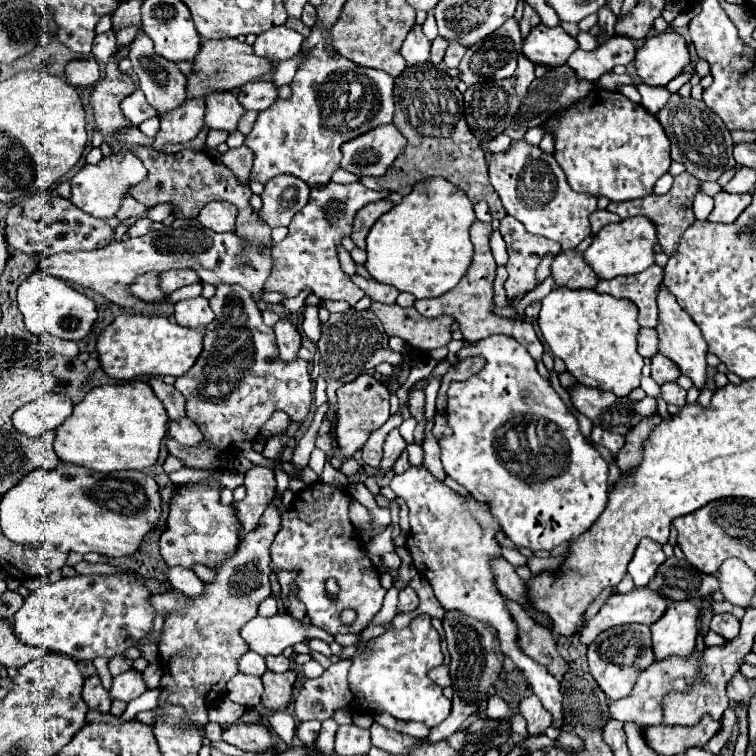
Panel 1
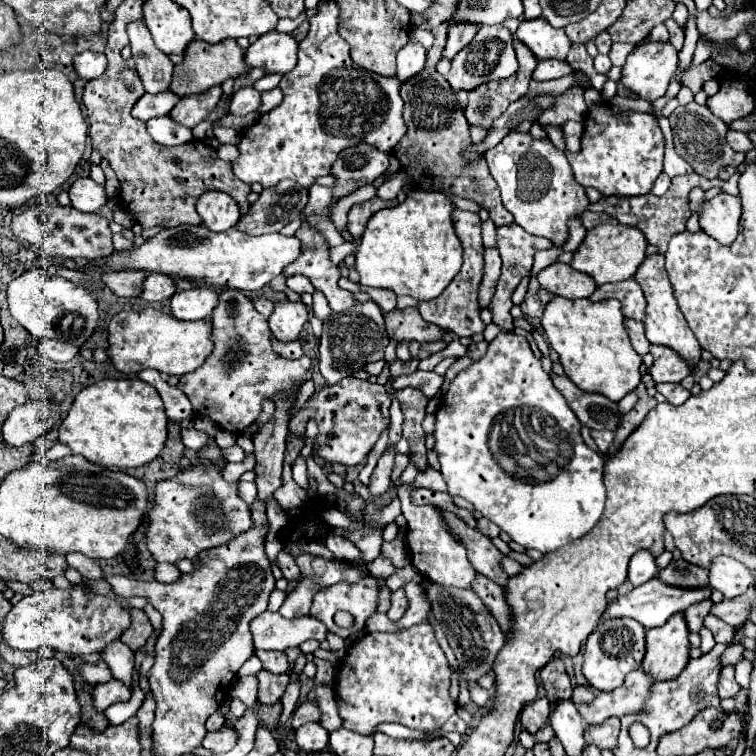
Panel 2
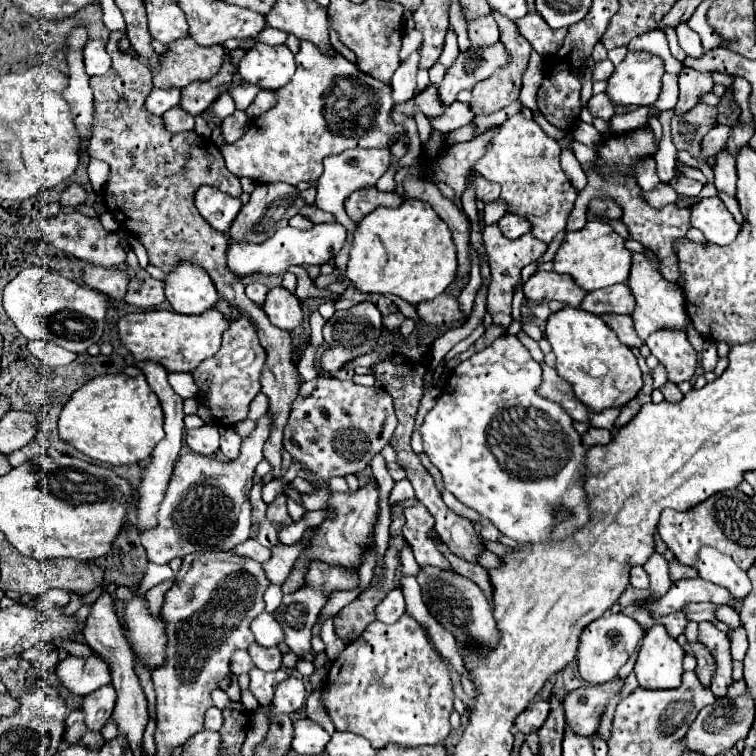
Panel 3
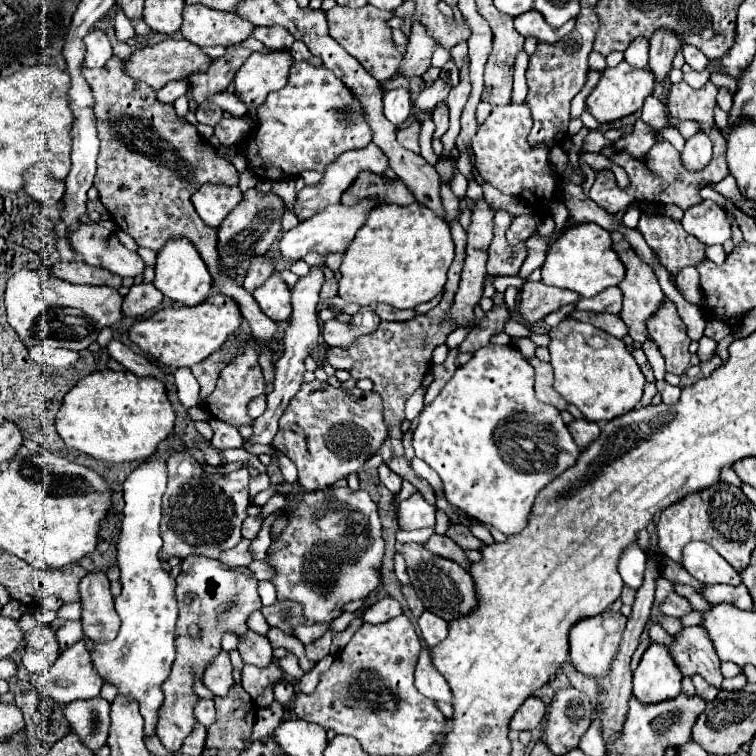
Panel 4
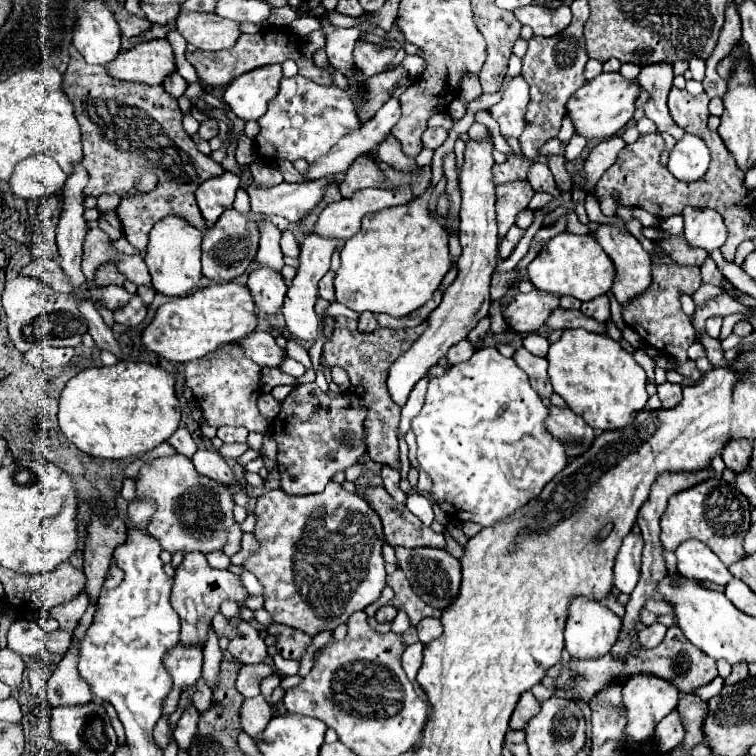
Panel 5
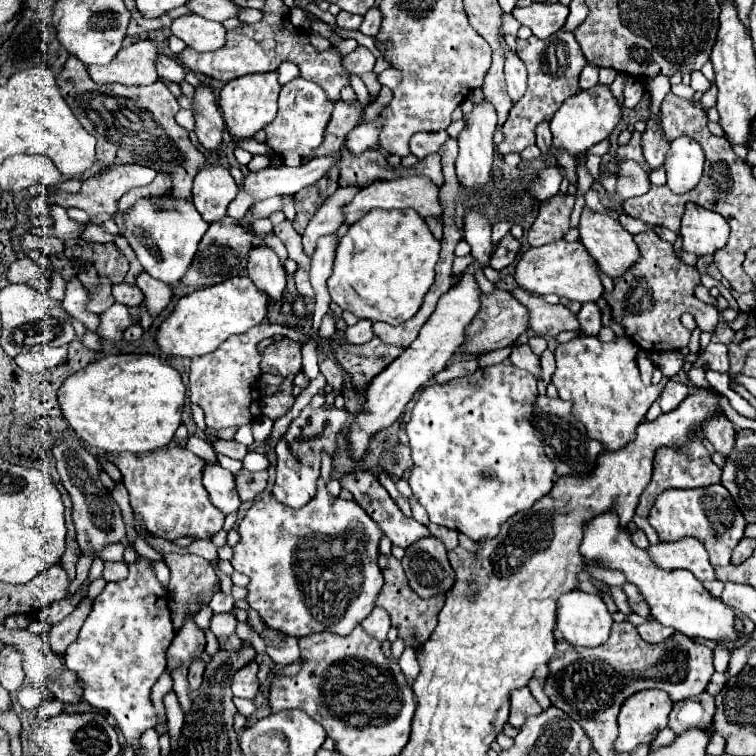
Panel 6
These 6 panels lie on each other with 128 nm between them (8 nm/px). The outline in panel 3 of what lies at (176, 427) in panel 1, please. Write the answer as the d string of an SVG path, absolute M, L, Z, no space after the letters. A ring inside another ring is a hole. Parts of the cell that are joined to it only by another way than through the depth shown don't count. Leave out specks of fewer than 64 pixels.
M204 424L196 430L186 430L186 442L196 454L210 456L218 450L218 428L214 424Z

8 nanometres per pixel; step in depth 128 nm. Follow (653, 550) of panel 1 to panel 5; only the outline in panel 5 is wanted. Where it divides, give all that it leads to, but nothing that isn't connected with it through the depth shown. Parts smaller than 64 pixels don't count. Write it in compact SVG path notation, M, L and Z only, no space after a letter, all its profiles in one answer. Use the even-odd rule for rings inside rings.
M628 534L622 542L622 548L616 556L616 564L614 564L614 586L624 592L630 594L640 578L640 556L642 556L642 536L636 534Z

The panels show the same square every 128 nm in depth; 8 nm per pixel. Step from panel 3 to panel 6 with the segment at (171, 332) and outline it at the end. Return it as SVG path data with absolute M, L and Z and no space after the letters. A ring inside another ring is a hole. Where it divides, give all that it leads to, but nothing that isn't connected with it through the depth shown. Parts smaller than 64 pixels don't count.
M248 276L228 278L210 288L200 288L182 296L170 316L160 324L156 332L156 344L164 354L186 358L204 356L214 352L230 336L244 334L258 326L266 316L266 308L268 296L260 292Z

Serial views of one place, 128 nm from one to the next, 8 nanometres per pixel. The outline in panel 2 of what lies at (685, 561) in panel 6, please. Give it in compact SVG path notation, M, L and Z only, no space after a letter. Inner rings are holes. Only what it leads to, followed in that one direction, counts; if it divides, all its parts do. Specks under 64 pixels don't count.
M718 556L712 560L710 586L720 590L726 598L736 598L744 594L752 582L752 572L748 572L748 568L740 564L736 558Z

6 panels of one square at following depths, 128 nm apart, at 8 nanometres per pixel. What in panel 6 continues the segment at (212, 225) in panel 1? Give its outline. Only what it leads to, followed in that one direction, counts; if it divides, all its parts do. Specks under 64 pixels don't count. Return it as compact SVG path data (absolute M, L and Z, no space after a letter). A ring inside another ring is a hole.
M206 166L194 178L192 202L208 224L226 216L226 208L236 194L238 186L230 172L222 166Z

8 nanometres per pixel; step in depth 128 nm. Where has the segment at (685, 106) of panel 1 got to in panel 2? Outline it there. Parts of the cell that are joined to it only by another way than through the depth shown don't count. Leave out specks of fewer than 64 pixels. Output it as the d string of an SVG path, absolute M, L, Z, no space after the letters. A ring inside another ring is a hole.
M690 102L686 106L678 106L670 114L670 126L674 134L674 150L678 156L682 156L696 174L712 180L718 178L718 172L724 168L724 152L734 152L728 148L726 142L726 124L716 118L706 106L698 106L696 102Z

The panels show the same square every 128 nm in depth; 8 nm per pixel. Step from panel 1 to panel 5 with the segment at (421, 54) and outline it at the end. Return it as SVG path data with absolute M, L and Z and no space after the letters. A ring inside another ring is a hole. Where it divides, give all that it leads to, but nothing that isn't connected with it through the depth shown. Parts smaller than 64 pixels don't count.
M392 96L388 102L384 102L384 106L376 112L372 120L362 124L360 132L344 136L338 144L332 146L332 150L326 156L312 164L310 172L306 174L306 180L318 180L336 172L346 172L360 154L376 150L376 144L394 128L398 120L400 100Z

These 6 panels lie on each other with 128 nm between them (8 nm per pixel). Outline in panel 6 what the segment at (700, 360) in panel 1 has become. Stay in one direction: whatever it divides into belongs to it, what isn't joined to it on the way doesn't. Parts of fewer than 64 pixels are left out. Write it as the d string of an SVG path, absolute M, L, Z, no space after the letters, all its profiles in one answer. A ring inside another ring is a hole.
M586 206L580 216L580 242L586 246L588 252L592 252L594 260L600 264L600 270L612 280L622 278L622 274L628 272L628 268L632 268L632 264L636 264L636 260L640 258L640 250L634 242L634 236L624 230L618 220L604 214L596 214Z

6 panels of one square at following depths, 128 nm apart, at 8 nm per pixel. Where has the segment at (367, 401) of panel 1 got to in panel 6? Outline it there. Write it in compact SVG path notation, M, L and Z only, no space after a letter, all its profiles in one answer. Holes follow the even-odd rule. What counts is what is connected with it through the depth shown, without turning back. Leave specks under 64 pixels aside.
M306 406L296 420L290 422L286 434L278 440L274 452L278 456L276 466L276 482L272 488L272 494L276 500L290 508L300 508L312 496L316 494L316 484L320 478L320 466L322 466L322 452L326 452L330 458L336 458L340 452L338 448L338 436L348 430L352 414L346 408L336 406Z

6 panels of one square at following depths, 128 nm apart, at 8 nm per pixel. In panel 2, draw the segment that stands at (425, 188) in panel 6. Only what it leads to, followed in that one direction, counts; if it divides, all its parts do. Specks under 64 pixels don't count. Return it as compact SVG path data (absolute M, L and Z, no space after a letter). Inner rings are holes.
M176 226L176 228L164 228L156 236L148 238L144 244L128 248L128 250L114 250L108 258L104 258L110 266L122 266L124 270L144 270L144 272L162 272L170 276L182 276L192 278L200 286L212 286L212 288L236 288L244 292L256 292L262 286L266 286L272 278L276 278L284 266L288 266L292 260L296 260L300 254L300 244L294 236L282 236L282 234L262 234L252 236L246 232L240 232L238 228L230 228L228 232L210 232L206 226Z

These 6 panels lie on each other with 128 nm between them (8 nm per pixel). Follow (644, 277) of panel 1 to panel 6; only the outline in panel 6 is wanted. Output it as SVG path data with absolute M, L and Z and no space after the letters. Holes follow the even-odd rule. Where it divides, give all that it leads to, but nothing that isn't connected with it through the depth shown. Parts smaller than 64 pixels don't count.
M584 302L582 310L578 312L578 320L580 320L580 330L586 336L596 336L602 328L602 312L598 308L596 302Z

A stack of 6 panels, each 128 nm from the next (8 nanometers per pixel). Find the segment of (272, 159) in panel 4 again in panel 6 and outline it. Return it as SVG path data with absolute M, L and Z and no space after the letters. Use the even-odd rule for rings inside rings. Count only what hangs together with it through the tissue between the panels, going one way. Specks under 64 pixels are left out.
M300 76L294 78L292 82L282 86L280 98L278 98L278 114L270 124L264 126L266 144L276 154L284 154L292 150L304 158L314 156L316 148L324 142L324 132L326 132L328 120L332 118L332 108L334 108L334 102L328 100L326 92L318 84L304 80Z

